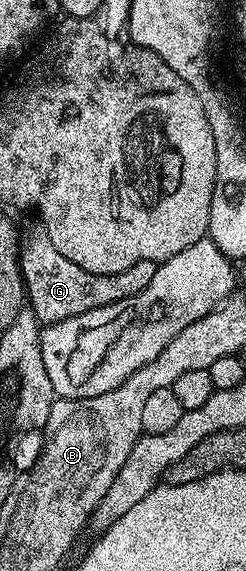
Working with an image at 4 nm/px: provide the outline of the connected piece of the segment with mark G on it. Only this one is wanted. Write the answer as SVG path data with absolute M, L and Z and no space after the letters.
M32 220L28 227L19 231L20 236L20 271L24 277L24 293L27 309L42 324L61 322L70 316L82 316L82 312L90 312L94 308L102 308L106 304L114 304L118 300L126 300L150 280L154 280L157 263L150 260L138 260L126 272L113 274L95 274L86 272L86 268L78 268L50 244L48 233L39 220Z

